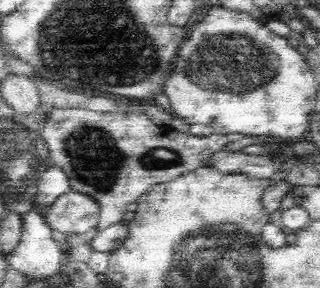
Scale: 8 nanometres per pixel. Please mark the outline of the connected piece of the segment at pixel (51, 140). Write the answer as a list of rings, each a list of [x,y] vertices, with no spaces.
[[[51,109],[40,133],[45,141],[51,165],[60,167],[66,174],[73,191],[84,193],[96,200],[99,206],[97,231],[103,231],[123,222],[129,203],[147,193],[153,185],[173,181],[176,177],[207,166],[213,153],[225,152],[229,139],[226,135],[213,133],[209,137],[195,137],[190,133],[179,133],[169,125],[157,126],[141,112],[96,113],[87,109]]]

